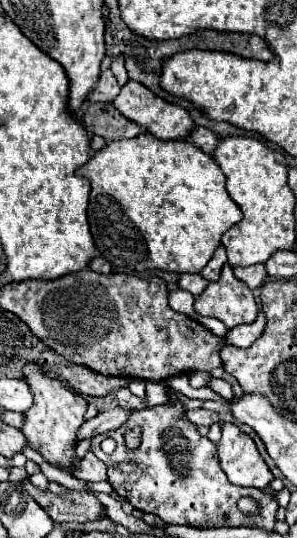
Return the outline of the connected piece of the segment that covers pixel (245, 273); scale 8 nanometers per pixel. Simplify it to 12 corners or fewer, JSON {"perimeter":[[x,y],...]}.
{"perimeter":[[265,265],[233,267],[239,281],[255,289],[267,277]]}

